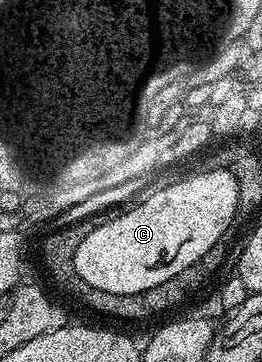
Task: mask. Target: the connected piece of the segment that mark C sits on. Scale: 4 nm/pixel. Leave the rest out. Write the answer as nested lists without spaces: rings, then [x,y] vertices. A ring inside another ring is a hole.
[[[219,167],[216,171],[199,171],[184,179],[176,178],[165,189],[140,200],[136,207],[129,208],[124,215],[116,219],[104,218],[77,245],[74,270],[81,281],[93,289],[101,289],[105,293],[141,293],[145,289],[153,289],[153,285],[161,285],[161,281],[169,281],[169,277],[181,273],[181,269],[189,269],[193,261],[205,257],[218,239],[233,227],[233,221],[237,219],[238,183],[234,170],[227,168],[226,171]]]

